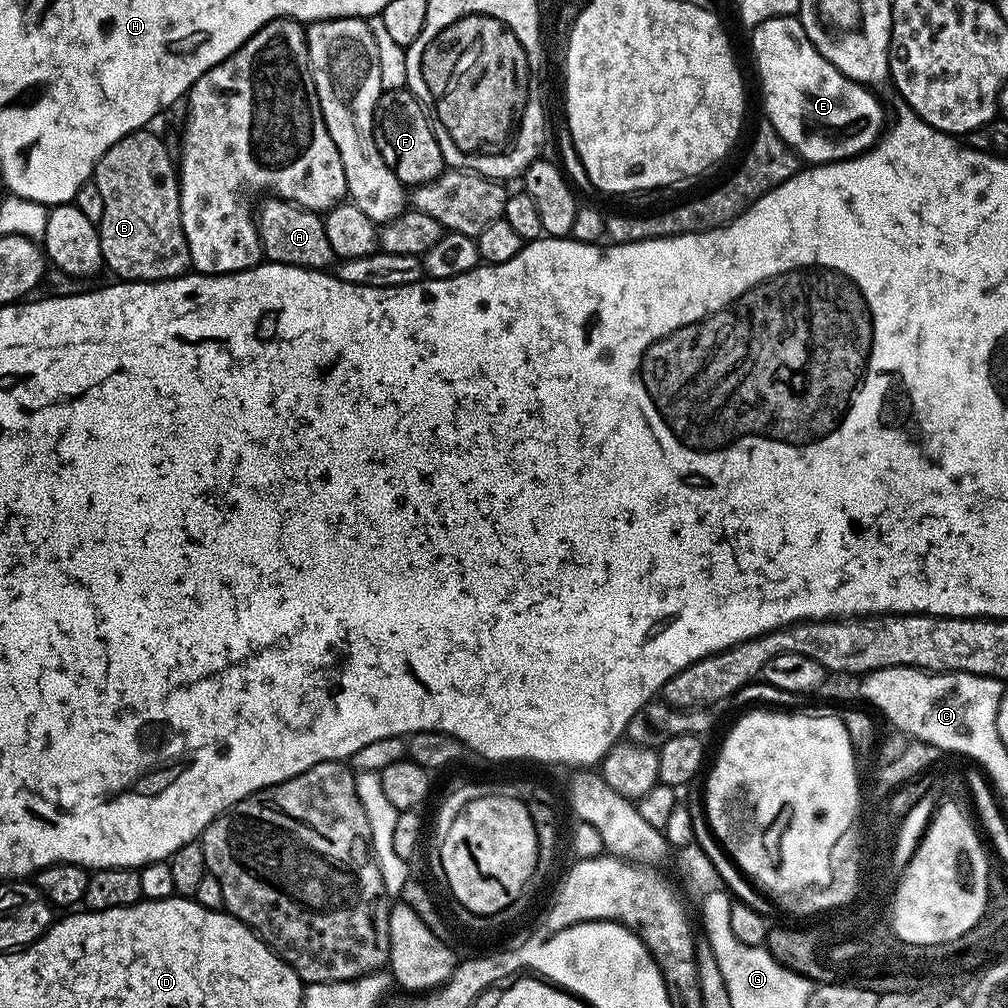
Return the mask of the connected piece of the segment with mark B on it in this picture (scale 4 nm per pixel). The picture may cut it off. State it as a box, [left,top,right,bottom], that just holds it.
[94,130,189,282]

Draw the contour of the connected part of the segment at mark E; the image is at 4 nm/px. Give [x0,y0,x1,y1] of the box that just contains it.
[751,16,885,166]

